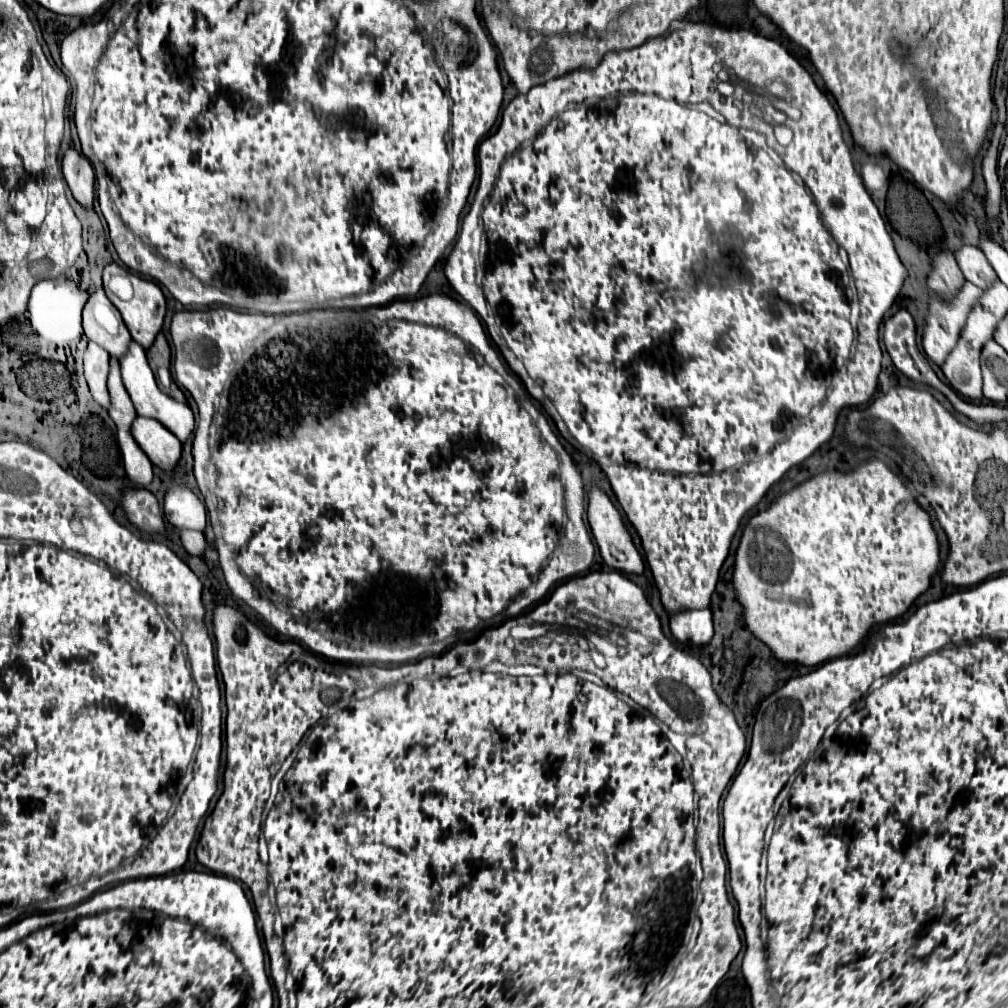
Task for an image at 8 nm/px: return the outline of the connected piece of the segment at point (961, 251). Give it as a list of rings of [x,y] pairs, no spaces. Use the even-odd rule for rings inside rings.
[[[962,246],[954,252],[956,262],[964,274],[964,278],[978,288],[988,288],[996,280],[996,272],[988,264],[986,256],[976,246]]]

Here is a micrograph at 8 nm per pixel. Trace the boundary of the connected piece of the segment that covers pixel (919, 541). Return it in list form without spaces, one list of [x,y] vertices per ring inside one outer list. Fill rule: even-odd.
[[[872,458],[868,462],[862,462],[856,466],[854,472],[842,474],[842,472],[826,472],[810,478],[808,482],[800,484],[798,488],[790,490],[788,494],[780,496],[770,508],[760,512],[758,516],[750,518],[750,522],[744,528],[742,542],[736,554],[736,568],[734,568],[734,588],[738,592],[738,600],[744,606],[746,624],[758,636],[774,656],[782,662],[800,662],[804,666],[816,666],[820,662],[844,656],[856,649],[868,635],[874,626],[886,624],[903,616],[912,602],[926,592],[930,586],[932,574],[938,570],[940,564],[940,550],[938,550],[938,538],[930,524],[930,516],[926,510],[918,506],[914,500],[914,494],[902,484],[902,480],[880,460]]]

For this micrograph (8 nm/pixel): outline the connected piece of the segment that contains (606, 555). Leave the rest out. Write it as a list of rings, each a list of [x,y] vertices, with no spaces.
[[[592,484],[590,488],[590,494],[588,494],[588,522],[590,522],[590,528],[592,528],[592,534],[596,538],[596,544],[600,548],[600,554],[604,558],[604,562],[614,568],[614,570],[620,570],[620,572],[626,572],[626,574],[642,574],[644,572],[644,560],[642,560],[642,554],[638,552],[628,528],[626,528],[626,522],[622,518],[622,514],[618,512],[618,508],[614,506],[614,502],[610,500],[610,496],[600,488],[600,484]]]

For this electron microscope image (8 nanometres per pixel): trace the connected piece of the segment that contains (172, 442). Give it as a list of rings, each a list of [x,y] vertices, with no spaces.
[[[136,416],[132,422],[132,438],[158,468],[172,470],[176,466],[182,444],[166,426],[158,424],[158,420]]]

